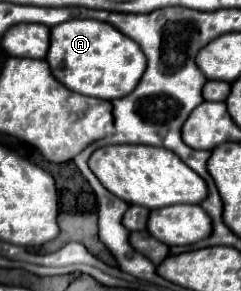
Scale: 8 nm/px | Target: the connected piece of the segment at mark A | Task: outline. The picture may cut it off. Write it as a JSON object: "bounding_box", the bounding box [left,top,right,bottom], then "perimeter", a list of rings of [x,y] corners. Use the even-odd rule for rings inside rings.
{"bounding_box":[47,20,147,100],"perimeter":[[[67,20],[51,28],[51,48],[47,54],[53,76],[73,92],[115,100],[127,96],[139,84],[147,58],[129,36],[117,32],[115,26],[101,20]]]}

